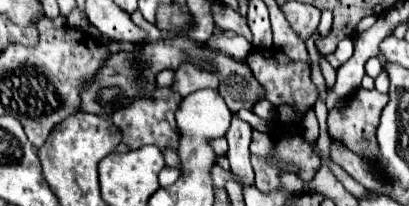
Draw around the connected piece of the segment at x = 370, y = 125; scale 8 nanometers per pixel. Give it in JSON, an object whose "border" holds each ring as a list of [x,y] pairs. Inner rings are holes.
{"border":[[[360,87],[344,108],[332,108],[328,112],[328,132],[330,132],[330,136],[344,142],[354,154],[358,154],[358,156],[366,154],[372,160],[376,160],[378,168],[374,168],[374,170],[378,174],[382,174],[384,162],[380,162],[380,152],[378,152],[378,146],[376,146],[376,128],[378,128],[380,112],[386,104],[388,104],[388,94],[380,94],[376,89],[367,90]]]}

